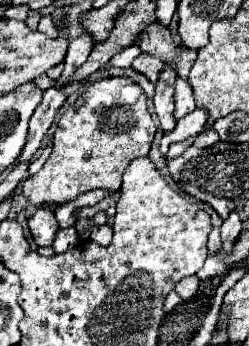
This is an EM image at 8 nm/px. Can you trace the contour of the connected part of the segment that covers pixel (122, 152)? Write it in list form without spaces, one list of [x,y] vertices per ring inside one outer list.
[[[104,77],[94,83],[90,83],[76,99],[68,111],[58,121],[58,127],[54,131],[54,143],[52,143],[52,155],[44,163],[44,167],[22,181],[22,195],[36,207],[40,205],[62,205],[68,201],[74,201],[78,195],[94,189],[108,189],[118,191],[122,185],[122,175],[130,161],[138,157],[146,157],[152,145],[156,133],[156,125],[148,113],[146,105],[146,93],[142,87],[128,77]]]

